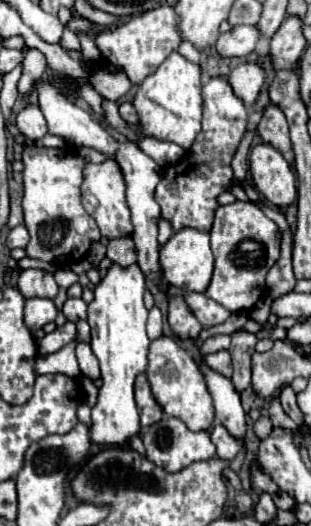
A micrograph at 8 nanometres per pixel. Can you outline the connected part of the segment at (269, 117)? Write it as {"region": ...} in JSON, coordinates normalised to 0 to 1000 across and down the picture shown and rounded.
{"region":[[[865,196],[846,211],[846,222],[826,238],[833,257],[846,260],[852,272],[871,272],[878,279],[891,279],[910,298],[942,310],[942,283],[936,283],[936,268],[929,268],[929,241],[923,241],[923,226],[910,219],[910,211]]]}

